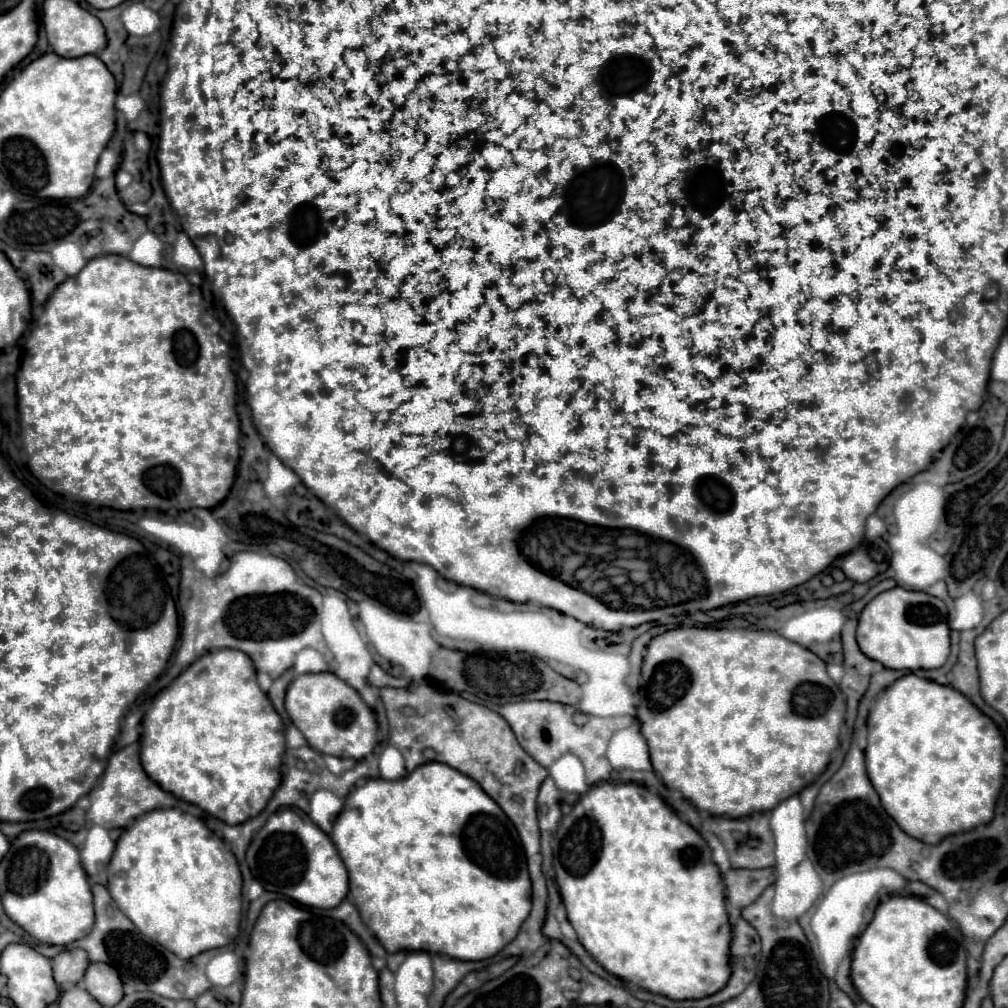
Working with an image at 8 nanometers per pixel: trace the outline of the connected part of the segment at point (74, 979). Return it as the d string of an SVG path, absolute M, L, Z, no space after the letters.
M73 948L57 954L53 958L53 976L57 984L79 984L89 966L85 950Z

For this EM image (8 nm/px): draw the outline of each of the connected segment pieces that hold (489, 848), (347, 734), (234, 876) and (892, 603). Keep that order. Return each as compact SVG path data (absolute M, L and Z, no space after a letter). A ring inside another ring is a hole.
M441 762L421 764L401 780L383 780L383 778L365 780L363 784L359 784L349 792L345 800L345 808L335 820L331 840L337 846L349 870L349 898L355 902L363 922L375 932L375 936L379 938L379 942L387 952L425 950L433 954L447 954L457 960L485 960L495 956L517 936L523 920L531 912L531 880L529 880L527 862L523 862L525 854L523 854L521 840L515 826L509 822L509 818L505 826L505 812L499 808L497 802L493 802L493 798L485 794L485 790L481 790L481 786L473 778L461 774L459 770L449 768L447 764L441 764Z
M333 672L297 676L287 688L285 708L293 724L307 738L309 746L323 754L361 760L375 748L377 720L371 708L363 702L355 688L337 678Z
M157 808L125 828L107 864L107 886L117 908L151 940L189 960L235 940L241 922L241 872L235 854L201 818L179 808Z
M895 586L875 596L861 612L857 642L863 654L893 670L933 670L941 668L951 652L947 626L947 606L943 600Z

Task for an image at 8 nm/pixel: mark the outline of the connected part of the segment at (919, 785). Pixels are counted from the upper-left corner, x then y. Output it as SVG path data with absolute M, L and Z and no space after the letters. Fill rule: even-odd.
M907 674L877 696L869 712L867 730L865 762L869 780L887 814L891 814L909 836L937 844L949 834L967 832L981 822L987 824L993 820L995 802L1003 784L1005 740L995 722L959 690Z

